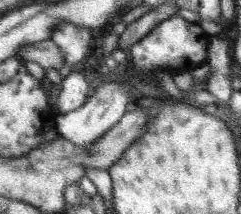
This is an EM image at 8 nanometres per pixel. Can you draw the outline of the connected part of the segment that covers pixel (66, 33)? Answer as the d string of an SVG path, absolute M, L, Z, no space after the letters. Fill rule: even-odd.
M61 21L52 32L51 40L59 47L65 59L64 65L58 70L62 80L86 59L91 35L90 28L74 25L70 21Z

